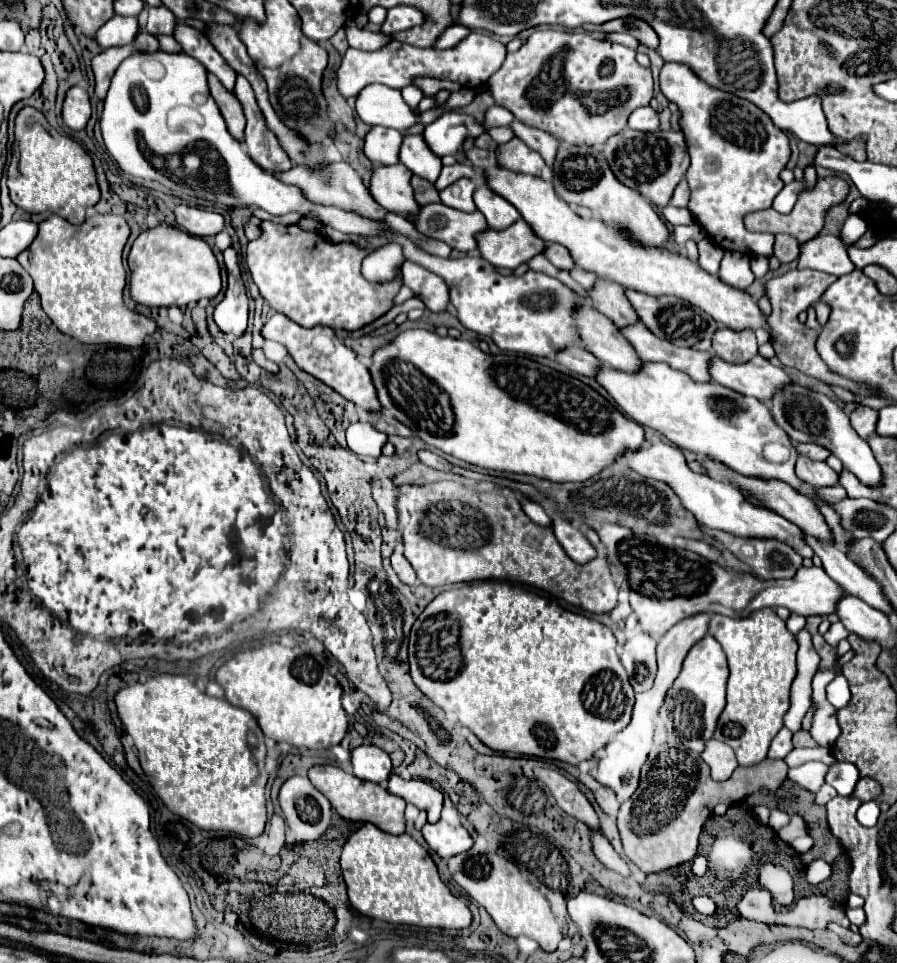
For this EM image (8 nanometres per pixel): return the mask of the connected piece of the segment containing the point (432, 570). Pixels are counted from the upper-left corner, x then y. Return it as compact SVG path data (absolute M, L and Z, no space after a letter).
M440 481L422 487L404 485L400 487L400 497L398 497L398 521L400 521L400 531L404 535L404 557L414 567L418 579L428 587L496 579L496 581L510 581L510 583L538 587L588 613L608 613L616 607L618 589L610 577L606 559L596 557L586 565L574 563L566 555L562 545L556 541L550 527L540 527L528 519L528 515L522 511L518 495L510 489L494 489L478 495L468 491L458 481Z

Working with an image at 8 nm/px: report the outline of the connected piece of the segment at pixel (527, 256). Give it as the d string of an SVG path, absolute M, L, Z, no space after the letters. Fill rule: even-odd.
M524 219L512 223L504 231L488 229L476 239L482 257L494 267L504 269L516 269L546 249L546 241L536 237Z

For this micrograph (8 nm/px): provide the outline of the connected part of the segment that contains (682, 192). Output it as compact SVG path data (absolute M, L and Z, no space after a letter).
M682 179L682 181L678 183L678 187L674 189L674 195L672 195L670 203L672 203L674 207L686 207L686 203L688 203L688 197L690 197L688 185L686 185L686 179Z

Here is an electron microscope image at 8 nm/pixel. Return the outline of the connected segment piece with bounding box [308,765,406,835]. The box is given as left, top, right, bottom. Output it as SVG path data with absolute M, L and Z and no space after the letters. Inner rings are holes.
M316 765L308 771L308 779L312 785L330 801L330 805L336 809L336 813L348 821L368 821L376 825L382 831L388 831L390 835L402 835L404 833L404 807L406 801L400 797L388 793L384 787L362 781L350 773L346 773L340 767L334 765Z

